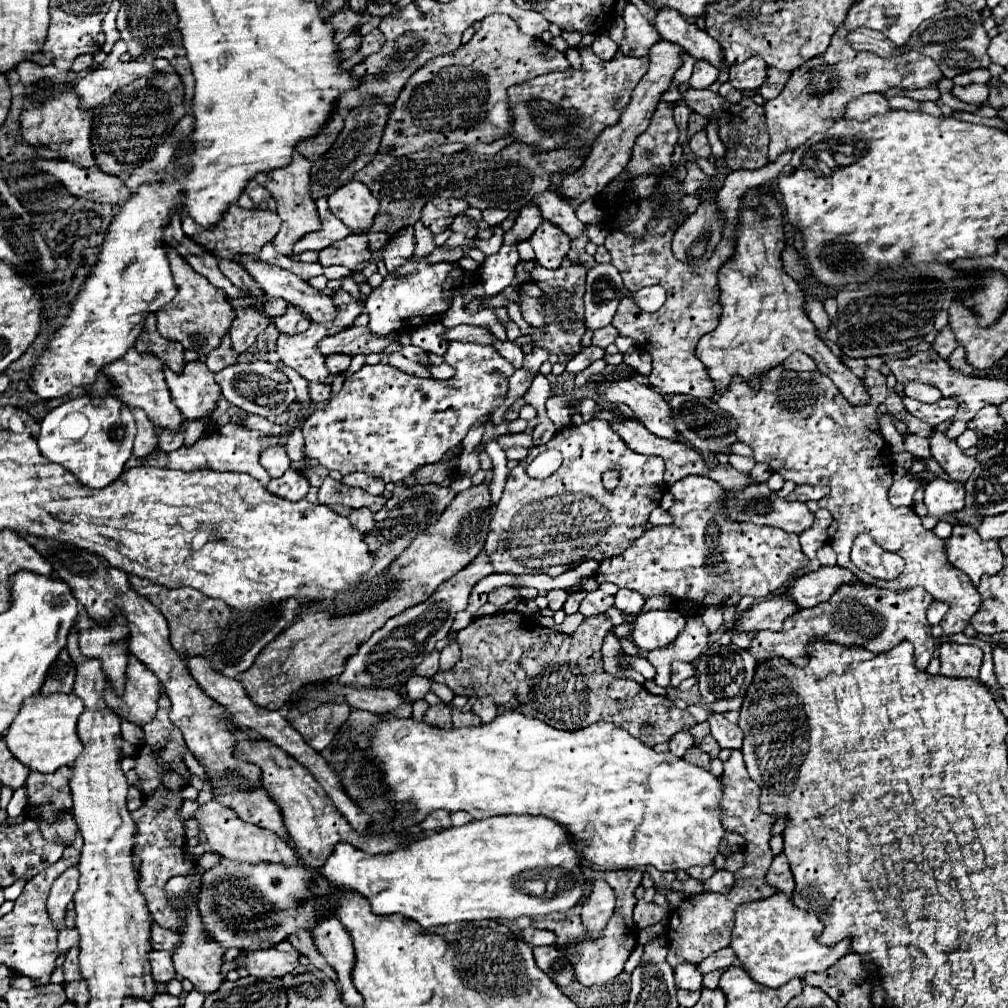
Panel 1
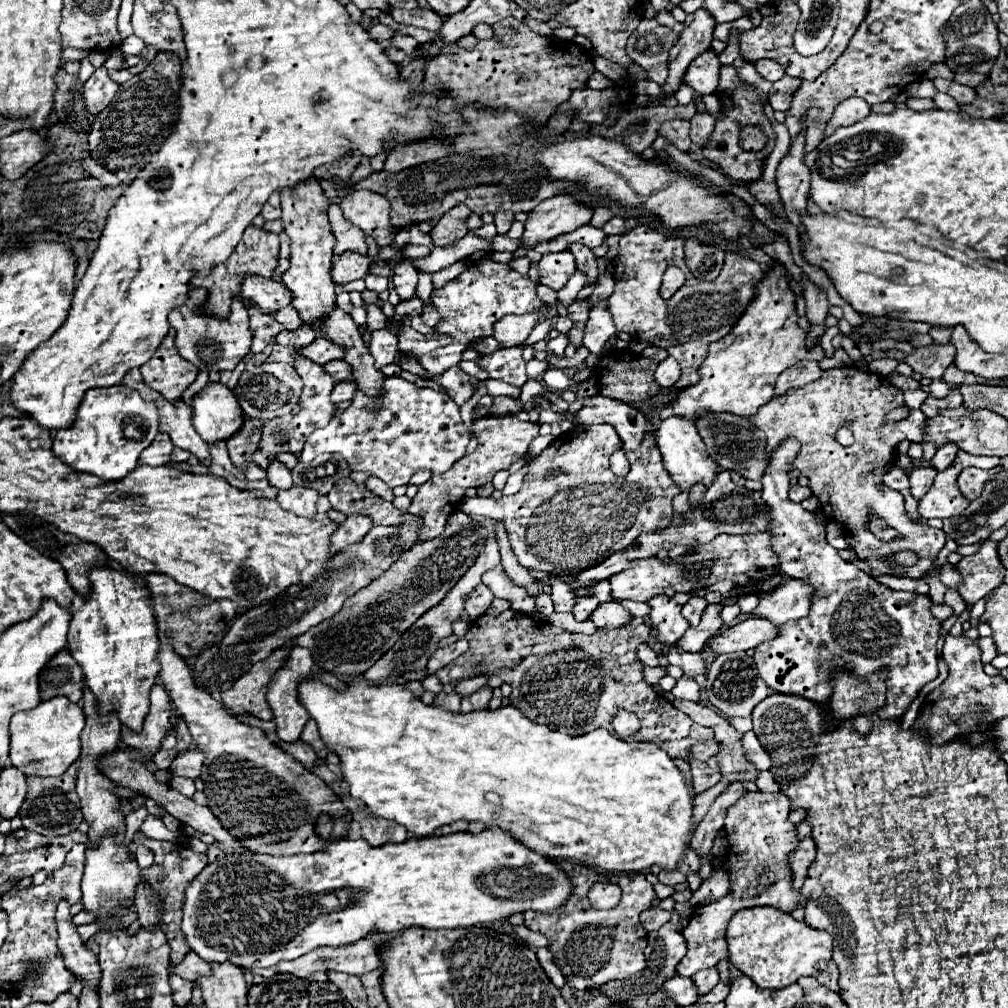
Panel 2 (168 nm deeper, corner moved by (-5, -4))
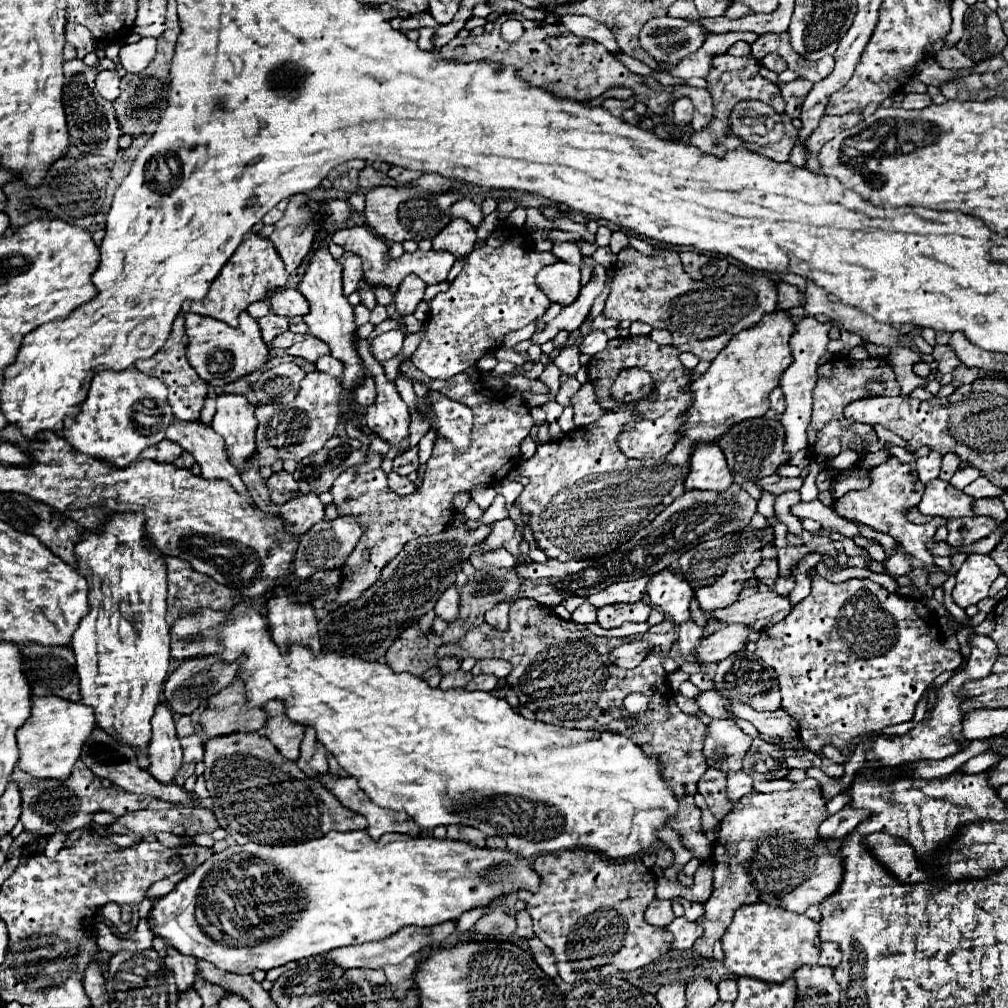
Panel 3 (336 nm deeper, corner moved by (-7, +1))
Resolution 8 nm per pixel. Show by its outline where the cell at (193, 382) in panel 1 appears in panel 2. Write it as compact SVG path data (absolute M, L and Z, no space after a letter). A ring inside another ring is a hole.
M206 384L192 400L194 428L204 442L216 444L240 432L244 414L230 388L224 384Z

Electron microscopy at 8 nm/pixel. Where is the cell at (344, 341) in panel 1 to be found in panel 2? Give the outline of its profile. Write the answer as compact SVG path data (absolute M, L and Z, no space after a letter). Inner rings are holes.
M318 336L312 344L300 348L298 354L304 354L304 358L316 362L316 364L326 364L326 362L332 362L332 360L340 360L344 358L344 350L340 346L336 346L332 340L328 338L322 338Z

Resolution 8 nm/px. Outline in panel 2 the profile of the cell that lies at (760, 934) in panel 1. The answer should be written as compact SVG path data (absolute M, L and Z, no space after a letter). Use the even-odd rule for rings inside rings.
M762 906L738 910L726 932L728 960L760 988L786 988L800 976L816 976L816 964L832 958L832 936L826 930L814 930L806 922L794 920L778 908Z

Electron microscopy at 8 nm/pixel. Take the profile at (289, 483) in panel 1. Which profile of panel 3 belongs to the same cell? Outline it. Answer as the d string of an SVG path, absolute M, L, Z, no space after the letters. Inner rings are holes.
M298 493L290 501L280 505L280 515L290 523L290 531L306 533L314 523L324 517L324 503L316 493Z

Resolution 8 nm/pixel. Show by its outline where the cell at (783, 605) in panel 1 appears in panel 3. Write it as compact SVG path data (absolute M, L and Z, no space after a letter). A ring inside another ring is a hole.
M740 623L724 625L718 631L704 637L694 653L700 661L718 663L718 661L726 659L728 655L744 649L748 637L750 637L750 627L748 625L740 625Z

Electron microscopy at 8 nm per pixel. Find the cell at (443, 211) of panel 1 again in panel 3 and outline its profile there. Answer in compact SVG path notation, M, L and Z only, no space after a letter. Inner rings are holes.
M454 217L434 239L432 249L438 251L450 251L456 257L468 255L474 249L476 243L476 229L460 217Z

